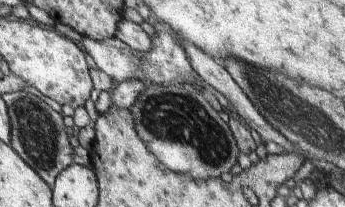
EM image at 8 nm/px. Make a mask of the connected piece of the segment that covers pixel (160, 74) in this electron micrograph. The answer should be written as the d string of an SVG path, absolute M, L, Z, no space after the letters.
M152 17L148 20L156 29L156 38L151 38L153 47L149 53L140 53L142 59L131 54L127 50L110 46L103 42L97 42L88 36L84 36L83 40L78 43L84 52L88 52L96 62L96 66L105 72L110 78L116 79L119 83L129 80L141 80L146 86L168 85L168 84L186 84L192 86L201 79L193 71L191 62L188 60L187 54L181 48L179 40L174 32L165 30L166 24L158 24L158 19Z

